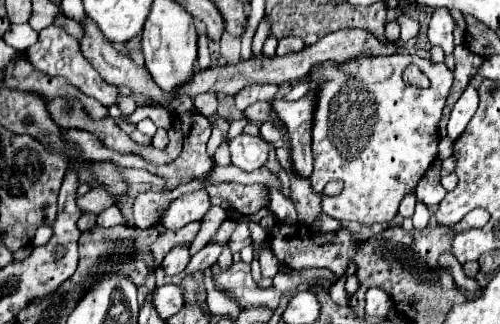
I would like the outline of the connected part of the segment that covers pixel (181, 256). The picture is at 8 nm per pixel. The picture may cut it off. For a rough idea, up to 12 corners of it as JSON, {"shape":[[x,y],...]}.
{"shape":[[176,245],[162,263],[178,275],[190,263],[190,245]]}

